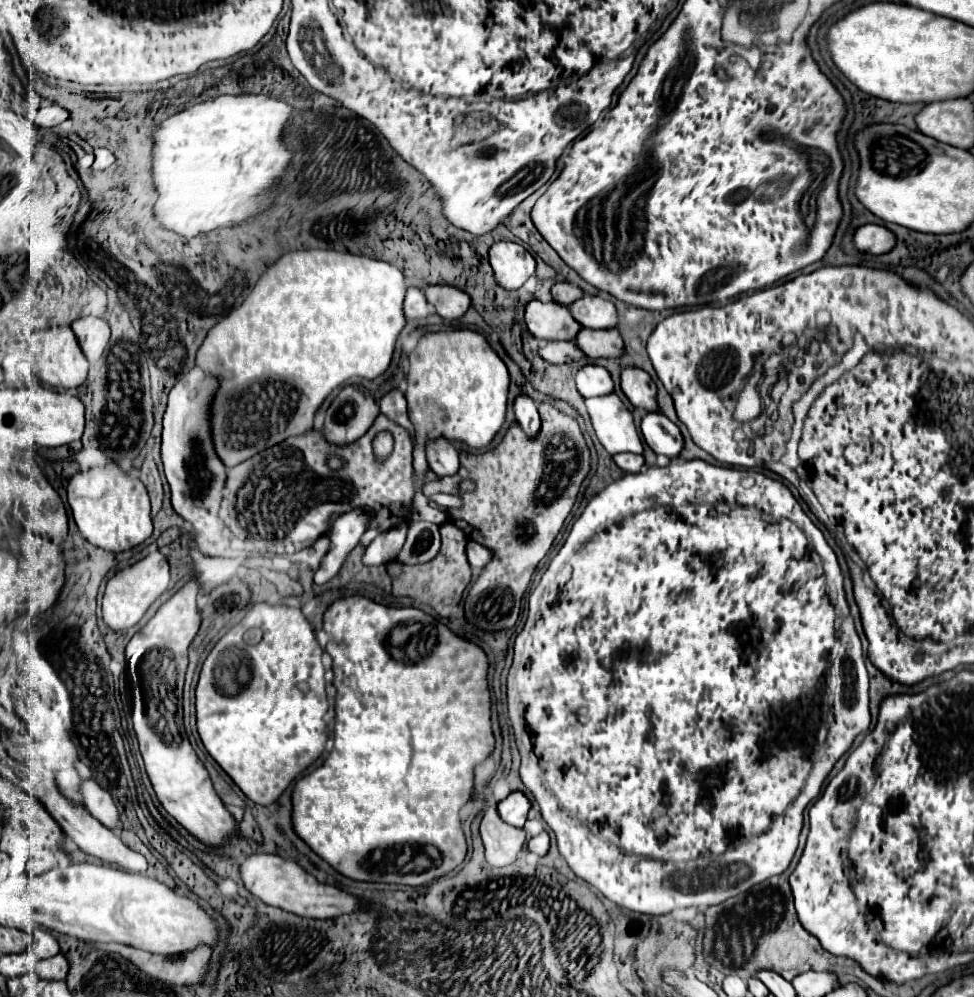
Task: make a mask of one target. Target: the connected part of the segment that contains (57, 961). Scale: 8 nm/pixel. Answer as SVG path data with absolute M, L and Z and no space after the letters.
M55 955L51 959L43 959L39 961L37 965L37 975L45 981L51 981L51 979L65 979L67 977L67 969L69 969L69 963L63 955Z

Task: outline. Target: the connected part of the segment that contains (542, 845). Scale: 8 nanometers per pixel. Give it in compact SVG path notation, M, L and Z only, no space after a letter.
M543 831L537 837L533 837L527 845L529 845L529 851L533 851L537 855L545 855L549 851L549 835Z

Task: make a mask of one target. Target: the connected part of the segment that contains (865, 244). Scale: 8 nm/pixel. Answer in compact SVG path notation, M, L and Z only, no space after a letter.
M873 223L859 227L853 239L859 251L871 253L871 255L881 255L895 247L895 235L887 227L873 225Z

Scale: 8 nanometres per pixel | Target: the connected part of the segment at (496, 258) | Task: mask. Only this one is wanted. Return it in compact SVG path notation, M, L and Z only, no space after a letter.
M495 243L489 251L489 261L495 271L497 283L507 291L519 289L535 273L535 259L519 243Z

